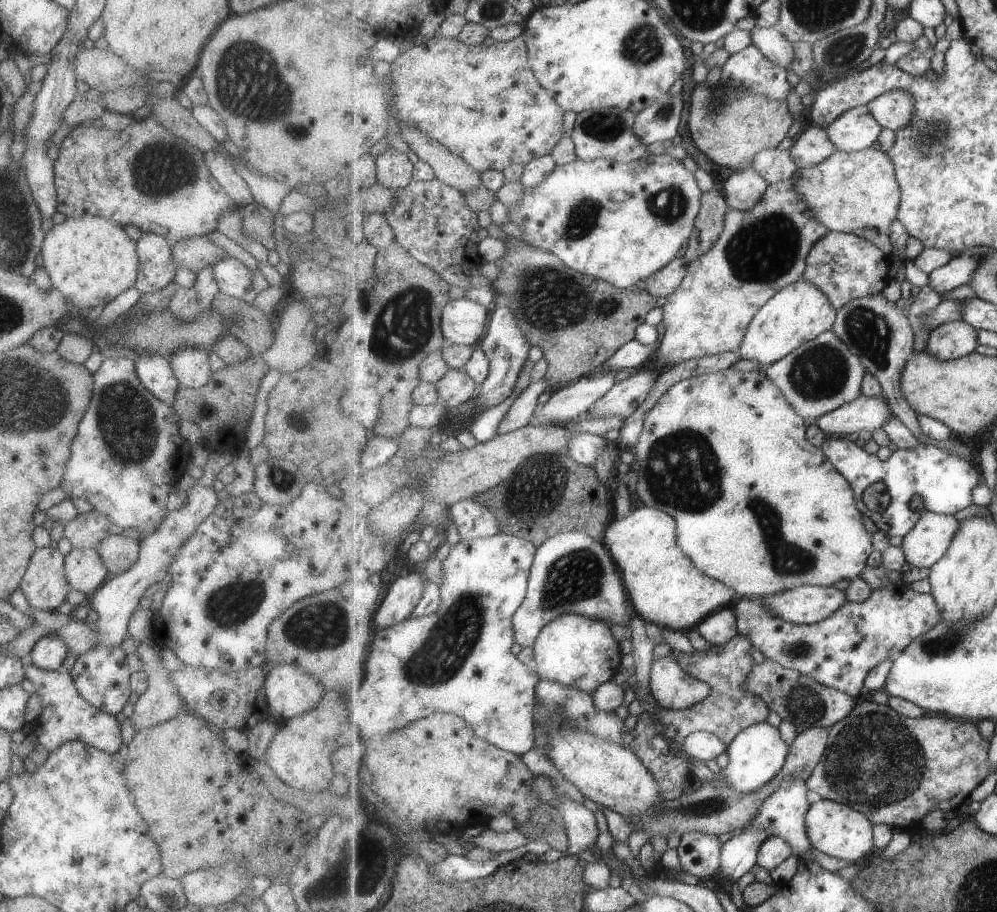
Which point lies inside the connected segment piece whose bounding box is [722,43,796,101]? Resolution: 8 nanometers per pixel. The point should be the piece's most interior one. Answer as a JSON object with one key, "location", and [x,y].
{"location":[751,69]}

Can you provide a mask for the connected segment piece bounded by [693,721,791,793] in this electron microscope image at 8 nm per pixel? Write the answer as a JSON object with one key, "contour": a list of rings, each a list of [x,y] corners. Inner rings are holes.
{"contour":[[[768,721],[753,724],[748,728],[745,728],[734,740],[732,744],[729,744],[728,754],[730,754],[730,763],[724,770],[718,770],[712,763],[693,758],[693,774],[702,779],[704,783],[713,781],[718,775],[722,775],[735,789],[745,793],[751,793],[763,786],[766,786],[776,775],[779,775],[784,768],[786,761],[788,760],[791,751],[789,742],[785,739],[781,727],[776,728],[774,724],[770,724]]]}

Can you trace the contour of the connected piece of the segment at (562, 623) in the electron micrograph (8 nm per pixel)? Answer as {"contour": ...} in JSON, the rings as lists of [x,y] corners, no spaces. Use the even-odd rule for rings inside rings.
{"contour":[[[566,613],[541,632],[534,646],[534,665],[543,679],[595,693],[602,684],[614,679],[620,672],[624,657],[620,642],[612,632],[612,625],[604,619],[582,613]]]}

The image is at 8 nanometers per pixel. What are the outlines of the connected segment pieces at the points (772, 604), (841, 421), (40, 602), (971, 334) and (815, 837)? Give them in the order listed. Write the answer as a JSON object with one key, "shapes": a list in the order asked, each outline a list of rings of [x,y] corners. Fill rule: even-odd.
{"shapes":[[[[806,585],[764,598],[774,617],[778,615],[799,625],[825,621],[850,601],[847,592],[835,585]]],[[[860,395],[852,402],[829,412],[818,419],[818,423],[828,434],[846,436],[852,432],[869,430],[872,433],[889,422],[893,409],[888,398]]],[[[37,548],[31,554],[30,564],[19,589],[25,594],[33,609],[56,610],[71,591],[65,573],[64,557],[57,548]]],[[[966,320],[943,324],[930,334],[926,350],[943,361],[962,358],[978,348],[977,330]]],[[[817,798],[807,814],[809,835],[816,849],[849,863],[865,862],[874,848],[873,819],[853,806],[841,802]]]]}

